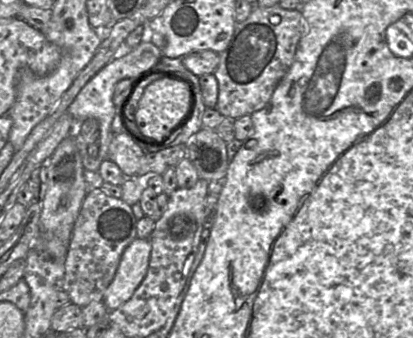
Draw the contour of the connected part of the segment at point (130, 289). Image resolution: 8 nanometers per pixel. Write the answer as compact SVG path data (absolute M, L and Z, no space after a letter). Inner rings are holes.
M136 238L124 250L114 279L103 296L109 311L128 301L147 274L151 253L149 239Z

